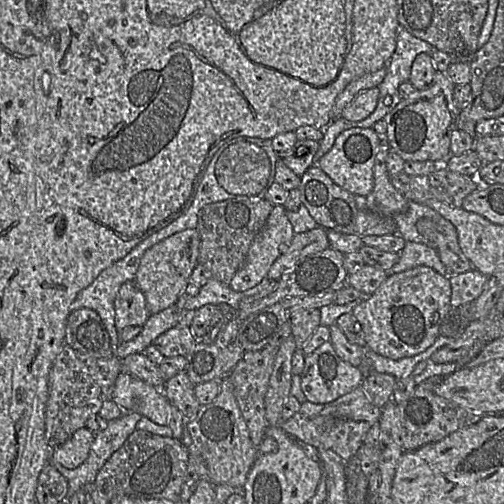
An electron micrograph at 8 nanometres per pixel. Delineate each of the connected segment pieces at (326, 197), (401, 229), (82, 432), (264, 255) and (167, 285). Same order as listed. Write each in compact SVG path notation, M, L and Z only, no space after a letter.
M318 166L310 167L298 187L302 204L317 225L342 234L355 234L359 209L355 197L344 190Z
M409 201L407 210L393 217L396 223L397 233L406 242L427 243L427 240L419 234L416 227L416 222L424 217L430 218L436 224L441 220L441 215L430 207Z
M86 427L80 428L60 446L52 448L50 461L54 461L67 469L75 469L88 457L94 432Z
M274 206L265 226L253 240L242 267L230 287L244 292L267 277L276 260L291 244L295 233L283 206Z
M188 229L160 241L144 253L135 282L145 297L150 315L158 314L176 304L198 265L199 246L200 238L197 229Z

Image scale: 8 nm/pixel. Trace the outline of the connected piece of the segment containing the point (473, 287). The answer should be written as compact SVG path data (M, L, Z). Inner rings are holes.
M472 269L449 280L451 286L450 305L452 309L455 309L473 303L485 287L488 276Z

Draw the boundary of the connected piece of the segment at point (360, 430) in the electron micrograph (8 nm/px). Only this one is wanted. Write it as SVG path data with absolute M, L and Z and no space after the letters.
M359 386L331 403L314 404L306 401L290 420L281 424L281 428L303 445L311 445L317 450L332 450L348 461L356 456L364 437L379 421L380 415L381 408L371 402Z

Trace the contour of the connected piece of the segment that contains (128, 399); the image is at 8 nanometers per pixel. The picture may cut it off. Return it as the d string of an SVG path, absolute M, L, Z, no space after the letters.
M121 372L116 379L111 400L124 412L137 412L156 424L168 425L170 402L162 389Z

